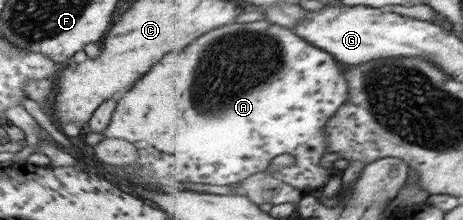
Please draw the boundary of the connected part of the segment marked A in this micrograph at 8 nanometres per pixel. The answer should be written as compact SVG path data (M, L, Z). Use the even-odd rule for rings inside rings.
M268 19L255 21L251 23L232 23L230 25L221 26L216 32L208 32L204 34L204 38L200 38L200 42L194 42L192 46L188 46L188 50L184 50L184 54L180 52L172 52L166 54L160 62L156 62L156 66L152 66L144 76L141 76L130 88L122 93L120 100L117 102L116 108L111 116L111 121L103 130L104 136L108 138L121 138L127 140L138 149L138 158L136 163L140 164L140 178L144 178L144 182L148 182L148 186L156 186L156 190L188 190L188 191L204 191L212 190L212 186L228 186L236 184L236 182L244 182L246 178L258 174L265 173L270 170L274 158L282 156L282 154L290 154L297 160L296 164L290 167L284 167L284 170L278 169L272 173L276 178L286 181L292 186L299 189L310 190L314 193L316 190L326 186L335 169L324 168L322 166L322 158L330 153L330 128L326 128L330 124L332 116L336 116L336 112L348 104L350 100L350 84L344 76L344 70L340 70L339 59L335 54L314 46L305 38L302 38L295 29L274 24Z

